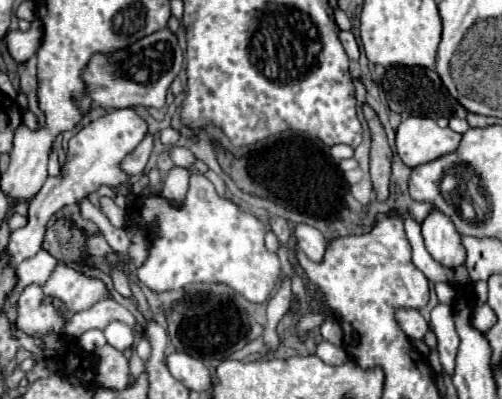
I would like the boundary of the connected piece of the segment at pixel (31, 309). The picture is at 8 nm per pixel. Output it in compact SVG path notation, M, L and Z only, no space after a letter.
M29 284L19 296L19 328L23 332L31 332L33 336L41 336L45 332L61 332L65 320L57 312L53 304L45 304L45 296L39 284Z

